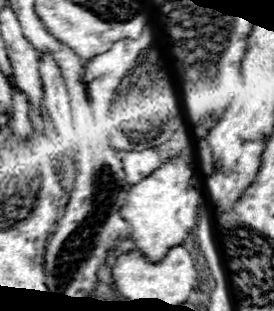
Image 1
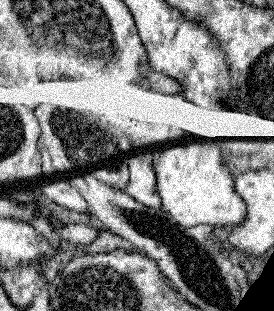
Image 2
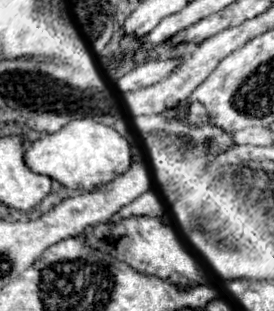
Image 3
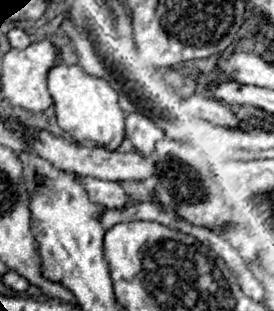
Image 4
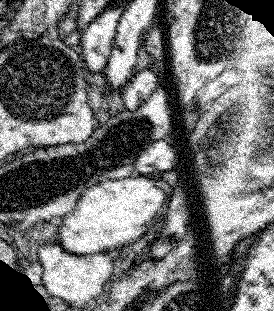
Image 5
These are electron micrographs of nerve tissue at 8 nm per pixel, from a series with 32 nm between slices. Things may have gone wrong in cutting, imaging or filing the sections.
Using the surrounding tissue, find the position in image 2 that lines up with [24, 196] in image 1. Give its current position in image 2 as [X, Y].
[113, 290]

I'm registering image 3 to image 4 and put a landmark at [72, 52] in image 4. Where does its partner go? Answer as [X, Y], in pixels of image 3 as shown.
[23, 130]

